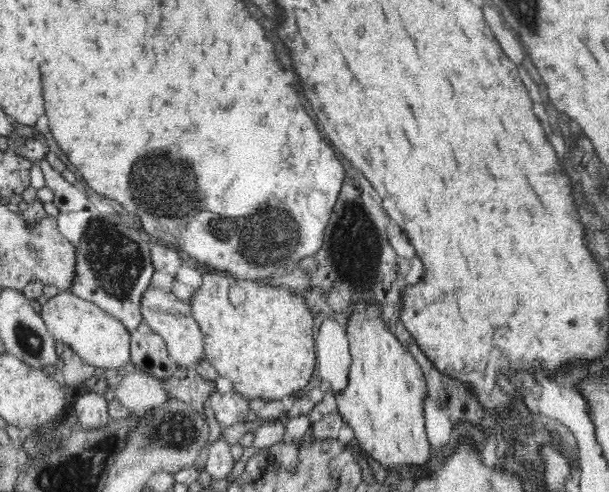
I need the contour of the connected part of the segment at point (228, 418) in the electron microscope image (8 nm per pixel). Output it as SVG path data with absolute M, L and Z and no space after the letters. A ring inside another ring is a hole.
M215 390L208 396L207 403L210 404L222 429L245 422L250 410L248 399L234 390L226 394L220 394Z

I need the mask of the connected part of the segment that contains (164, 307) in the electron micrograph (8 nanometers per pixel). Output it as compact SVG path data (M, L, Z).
M150 286L140 300L143 322L154 329L165 341L172 360L180 365L193 366L205 356L204 336L191 313L191 303L178 299L173 292Z

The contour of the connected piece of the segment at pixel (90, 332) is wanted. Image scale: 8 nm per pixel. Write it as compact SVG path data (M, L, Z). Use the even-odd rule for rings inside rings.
M60 291L41 306L40 316L56 342L76 352L82 361L98 368L120 368L131 361L131 332L120 320L109 315L97 304L69 291Z

